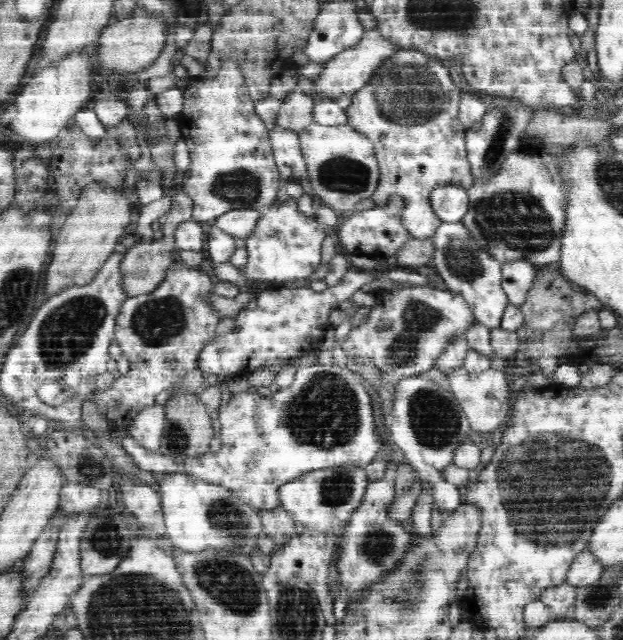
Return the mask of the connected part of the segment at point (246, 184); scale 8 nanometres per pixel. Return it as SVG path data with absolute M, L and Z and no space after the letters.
M225 58L213 79L205 76L193 78L184 90L184 105L179 113L181 137L190 153L189 177L182 180L182 191L194 202L191 219L201 222L215 221L217 217L235 209L251 207L261 214L277 200L280 172L274 160L270 130L255 112L255 100L250 98L239 62Z

